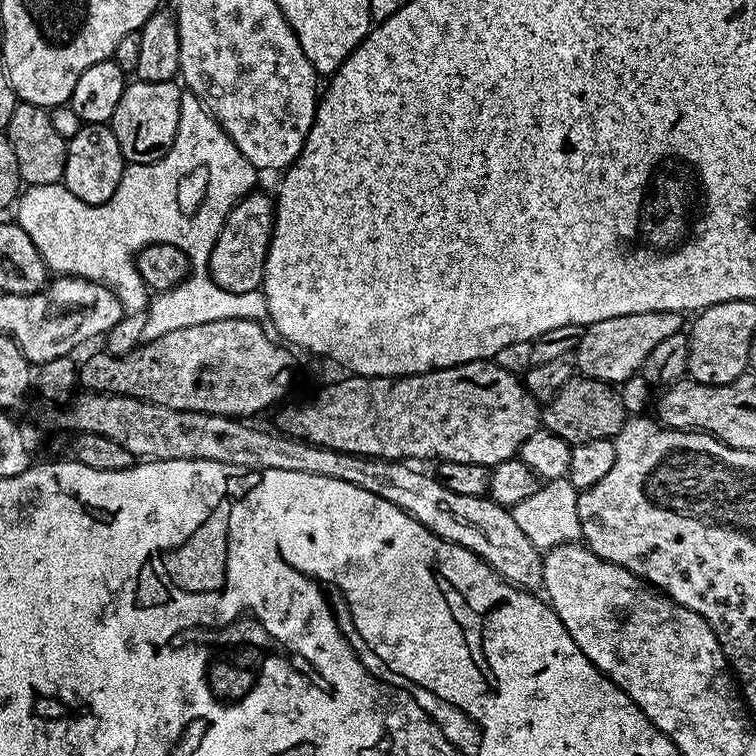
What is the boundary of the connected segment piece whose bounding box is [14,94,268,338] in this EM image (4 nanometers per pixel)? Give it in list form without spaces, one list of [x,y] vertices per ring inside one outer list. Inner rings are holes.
[[[184,94],[180,98],[178,134],[168,147],[167,154],[154,164],[128,164],[122,174],[122,182],[118,182],[118,190],[114,190],[105,204],[82,202],[82,198],[74,198],[74,194],[70,194],[63,183],[28,186],[21,191],[14,205],[14,220],[22,230],[26,230],[26,234],[30,234],[30,242],[34,242],[40,256],[53,273],[104,284],[124,307],[125,316],[133,316],[146,308],[146,289],[144,279],[136,269],[136,253],[151,244],[178,246],[178,250],[188,256],[188,277],[178,286],[155,293],[151,297],[150,320],[154,325],[155,335],[157,332],[160,338],[166,338],[172,332],[186,330],[190,326],[202,326],[232,318],[263,321],[268,315],[268,307],[261,289],[241,294],[231,293],[230,290],[222,290],[222,286],[215,284],[208,274],[210,250],[214,250],[214,242],[222,230],[224,219],[232,213],[242,197],[257,187],[256,176],[256,167],[241,154],[238,146],[234,146],[219,122],[200,105],[199,98]]]

